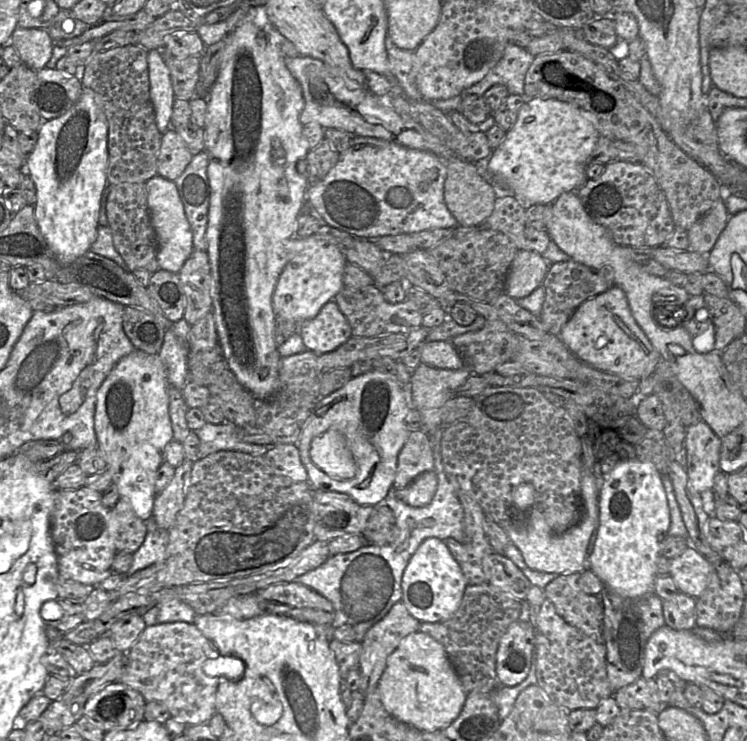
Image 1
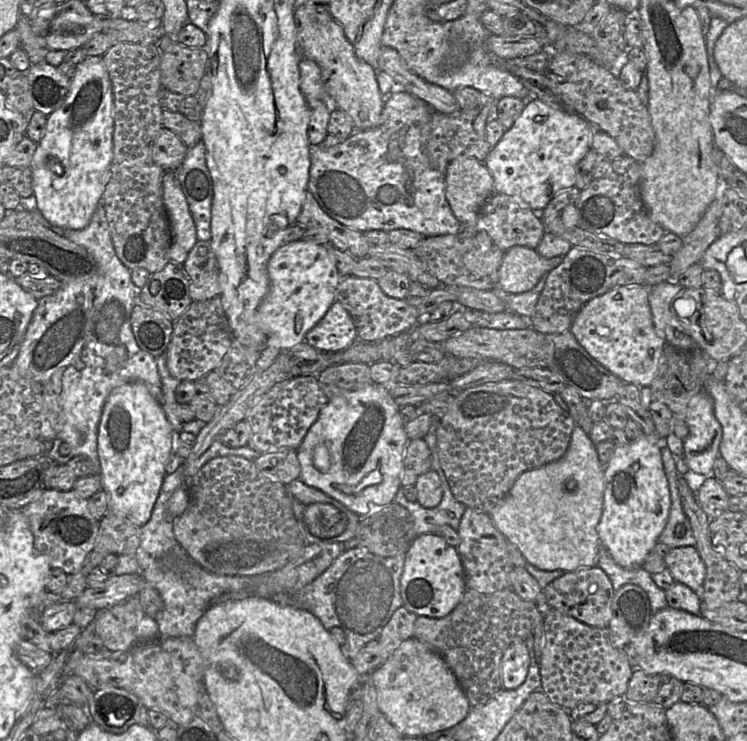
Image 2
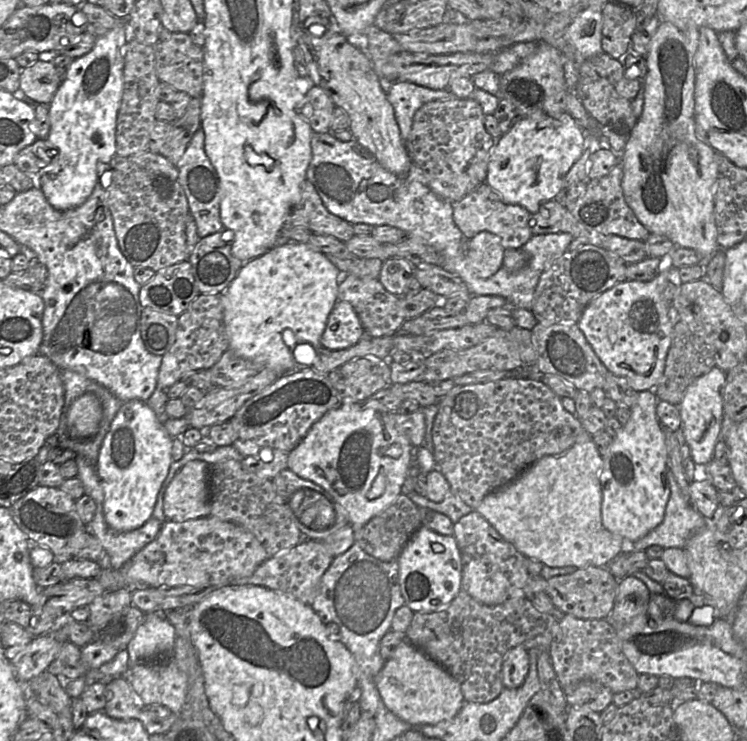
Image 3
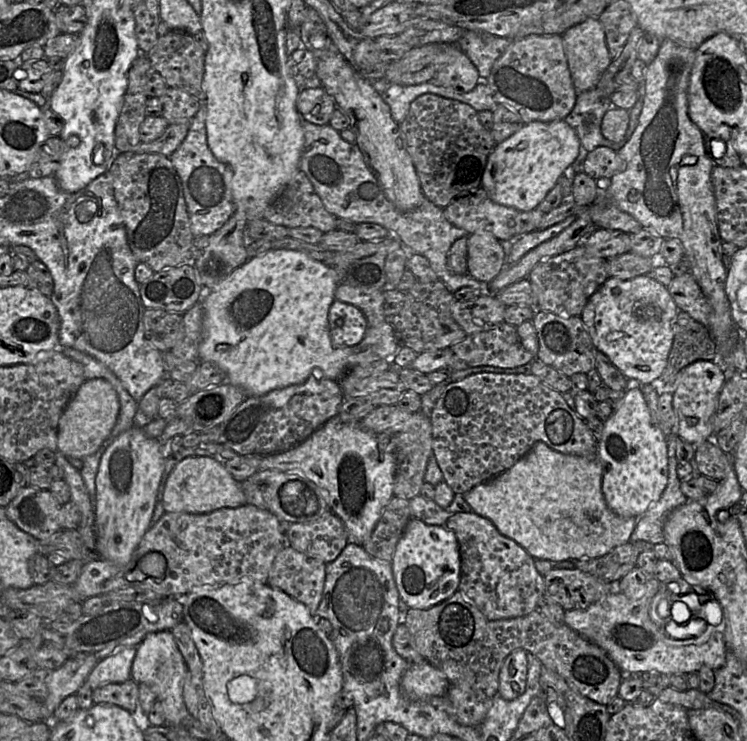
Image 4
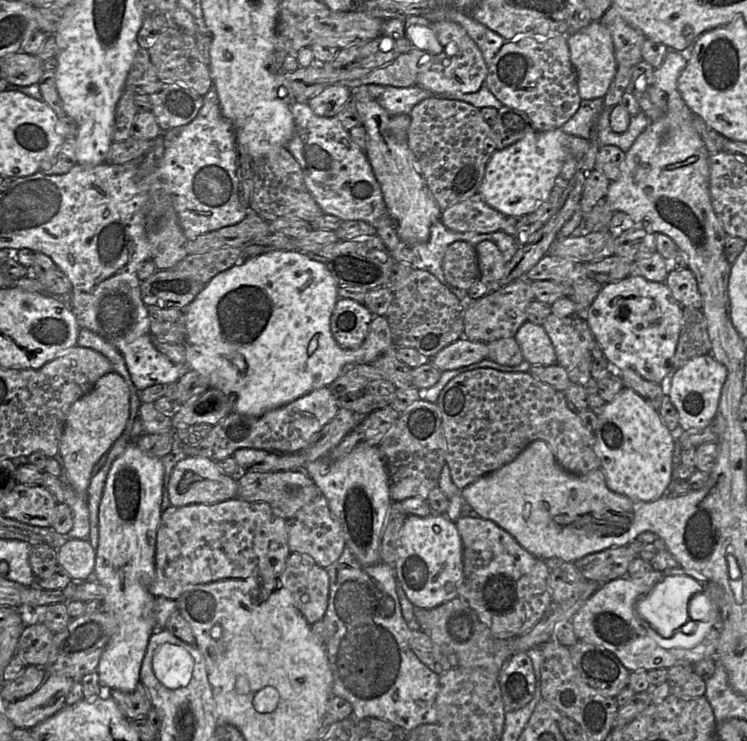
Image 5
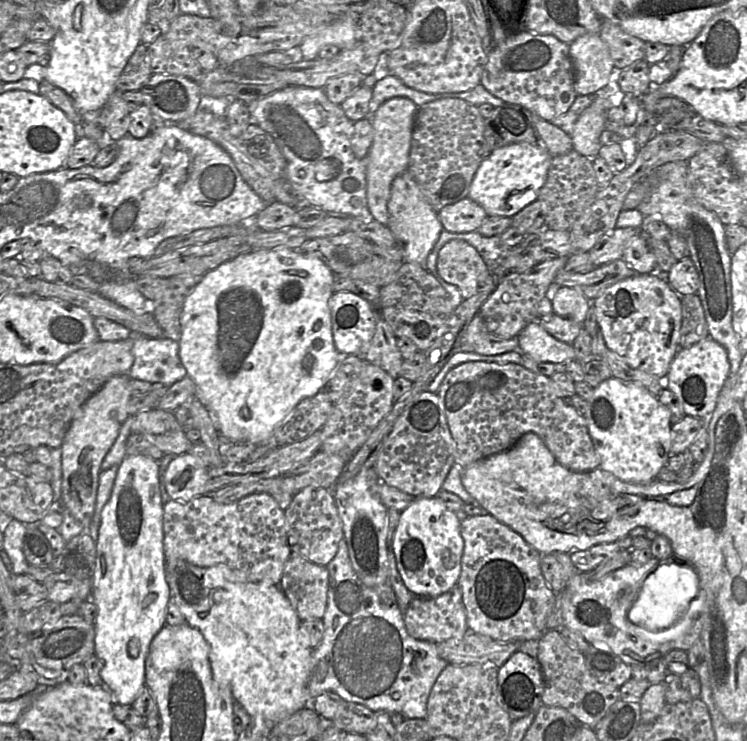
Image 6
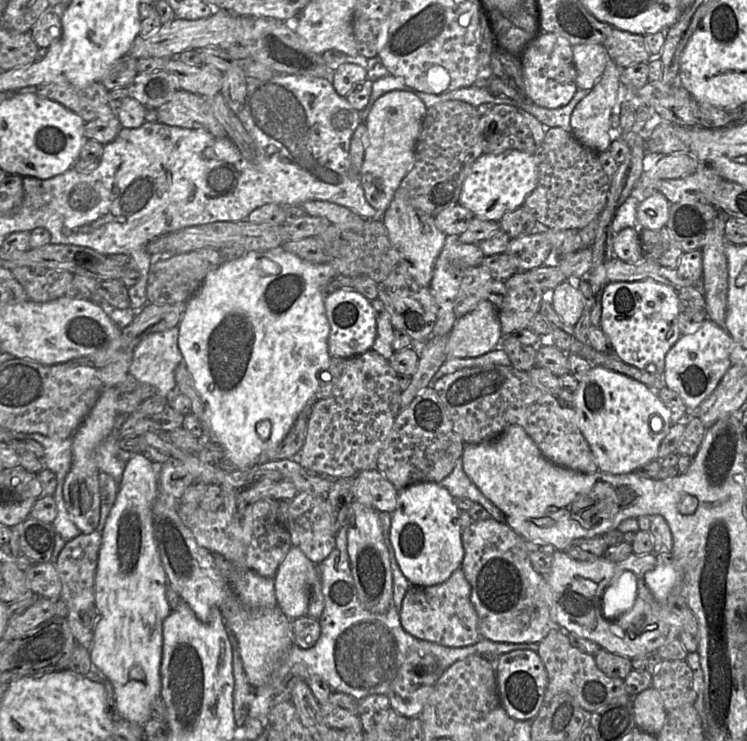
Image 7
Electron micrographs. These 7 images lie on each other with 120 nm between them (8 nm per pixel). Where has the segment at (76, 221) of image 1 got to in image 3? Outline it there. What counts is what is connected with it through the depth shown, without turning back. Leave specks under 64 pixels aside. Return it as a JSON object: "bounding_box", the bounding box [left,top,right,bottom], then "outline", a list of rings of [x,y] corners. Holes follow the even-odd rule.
{"bounding_box":[40,24,131,210],"outline":[[[119,24],[106,34],[97,37],[93,49],[74,59],[67,69],[67,77],[60,84],[49,105],[50,132],[46,138],[58,153],[51,163],[40,169],[40,189],[49,204],[56,210],[67,210],[84,203],[98,184],[98,163],[109,163],[116,156],[116,126],[123,96],[123,47],[131,39],[129,29]]]}

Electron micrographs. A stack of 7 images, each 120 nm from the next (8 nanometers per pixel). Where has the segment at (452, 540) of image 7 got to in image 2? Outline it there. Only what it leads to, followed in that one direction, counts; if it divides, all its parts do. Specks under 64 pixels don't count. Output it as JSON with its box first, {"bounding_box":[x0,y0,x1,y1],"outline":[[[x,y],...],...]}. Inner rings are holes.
{"bounding_box":[400,533,465,618],"outline":[[[436,533],[416,536],[405,553],[400,578],[403,606],[417,616],[442,618],[458,605],[465,591],[465,575],[457,548]]]}

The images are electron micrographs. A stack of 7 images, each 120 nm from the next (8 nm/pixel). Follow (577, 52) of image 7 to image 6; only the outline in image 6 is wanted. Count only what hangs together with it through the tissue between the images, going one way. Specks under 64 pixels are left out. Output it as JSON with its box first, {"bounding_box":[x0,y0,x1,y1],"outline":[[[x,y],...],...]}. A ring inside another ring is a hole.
{"bounding_box":[569,34,615,95],"outline":[[[599,34],[579,36],[569,44],[575,70],[577,95],[595,94],[615,75],[615,66],[606,43]]]}

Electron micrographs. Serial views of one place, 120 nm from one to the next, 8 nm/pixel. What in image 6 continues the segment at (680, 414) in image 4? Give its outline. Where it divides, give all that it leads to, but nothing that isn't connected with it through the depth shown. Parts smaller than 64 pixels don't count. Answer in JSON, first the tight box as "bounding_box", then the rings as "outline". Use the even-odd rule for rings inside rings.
{"bounding_box":[664,337,730,419],"outline":[[[710,337],[690,348],[678,350],[664,378],[666,388],[680,400],[686,416],[706,419],[714,412],[726,379],[730,364],[726,349]]]}

